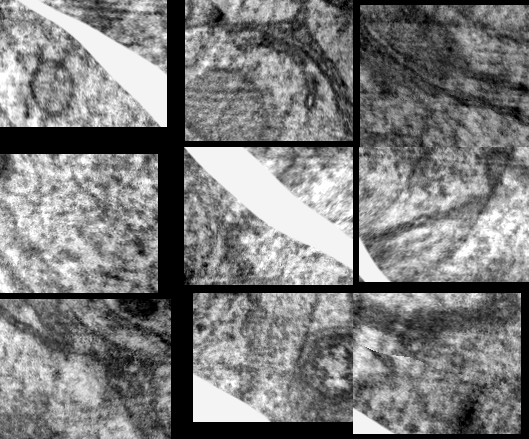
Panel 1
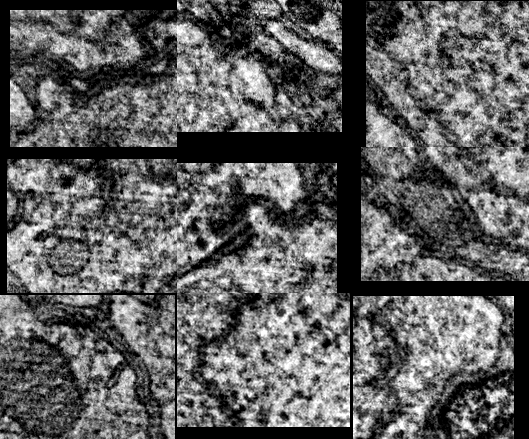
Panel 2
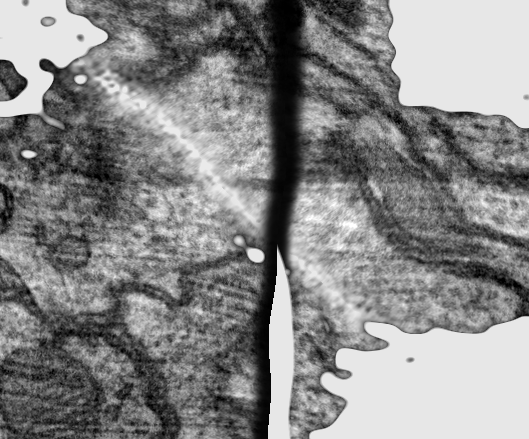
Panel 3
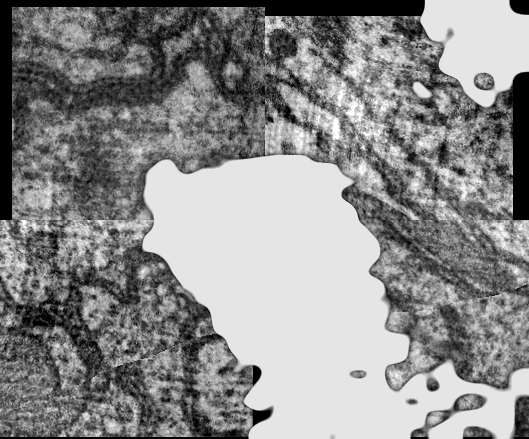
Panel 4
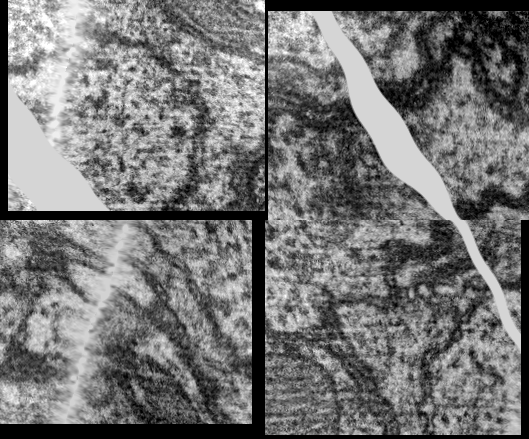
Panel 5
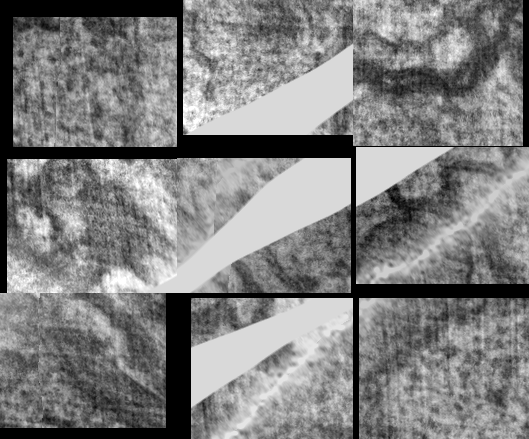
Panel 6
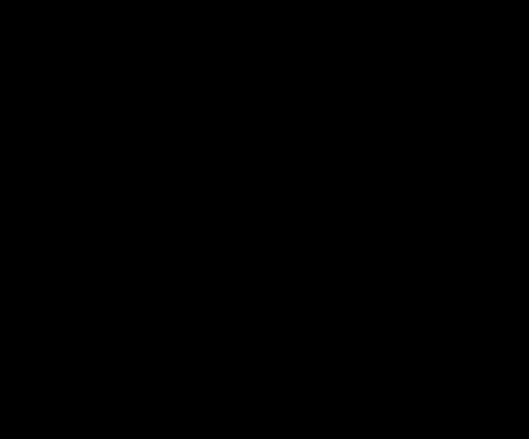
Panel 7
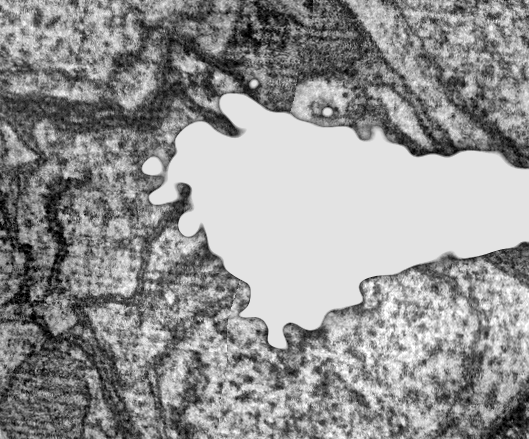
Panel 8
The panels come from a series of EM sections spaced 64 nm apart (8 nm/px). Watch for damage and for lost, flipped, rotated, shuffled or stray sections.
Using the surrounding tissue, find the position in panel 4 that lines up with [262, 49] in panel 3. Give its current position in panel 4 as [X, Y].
[238, 55]

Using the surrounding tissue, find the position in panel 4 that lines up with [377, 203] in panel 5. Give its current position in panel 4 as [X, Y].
[132, 179]

